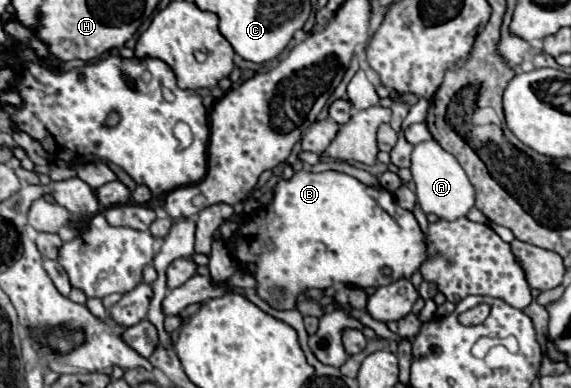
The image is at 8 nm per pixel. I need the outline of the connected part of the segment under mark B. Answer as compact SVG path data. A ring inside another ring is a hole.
M299 170L289 180L281 178L273 188L273 198L269 206L257 208L251 216L251 222L239 226L231 240L233 256L245 270L251 274L253 258L253 276L257 280L257 294L271 306L281 310L291 310L297 306L297 296L307 288L329 288L333 284L355 284L361 288L377 288L391 284L399 278L411 278L413 272L421 268L427 258L427 242L421 232L415 216L409 210L403 210L391 192L385 188L369 188L357 178L343 172L307 172ZM383 268L389 268L391 274L383 274ZM281 288L285 300L275 300L273 290Z

